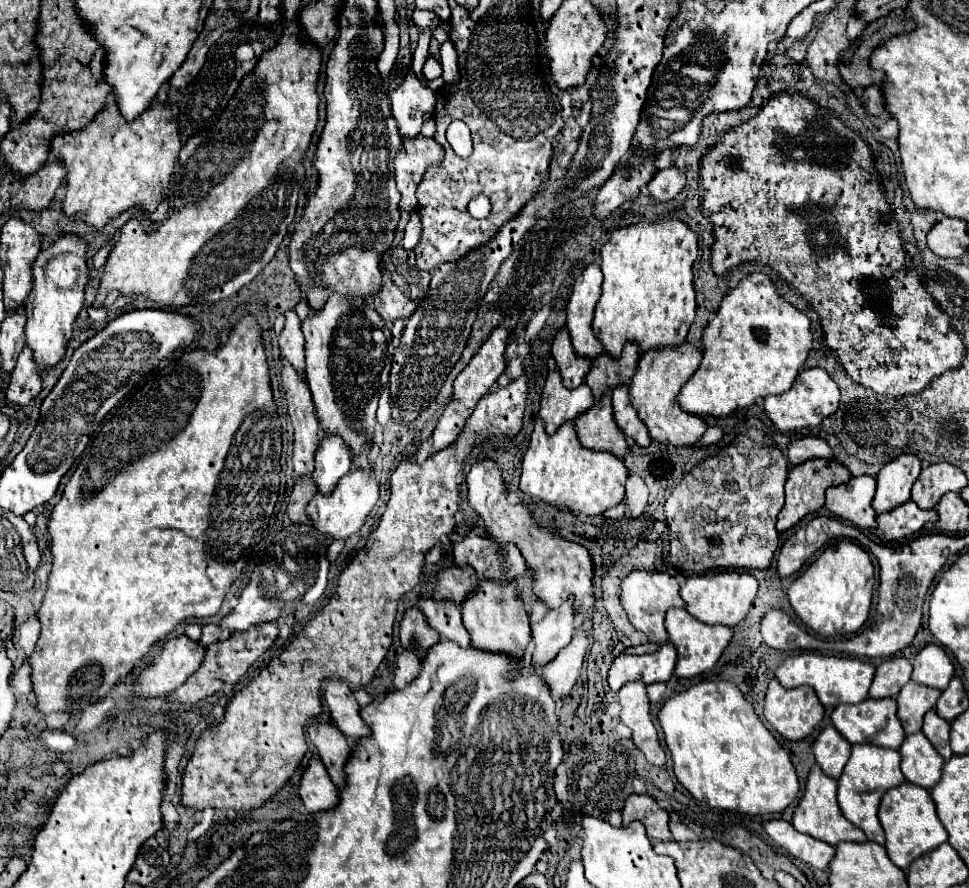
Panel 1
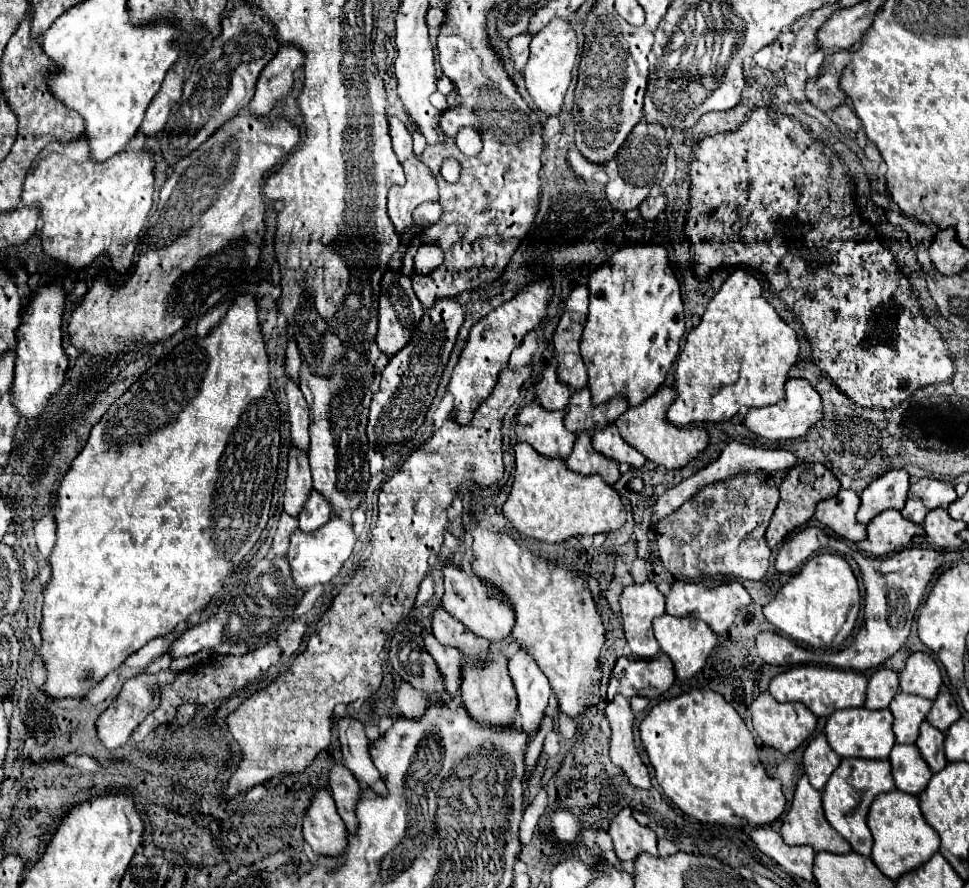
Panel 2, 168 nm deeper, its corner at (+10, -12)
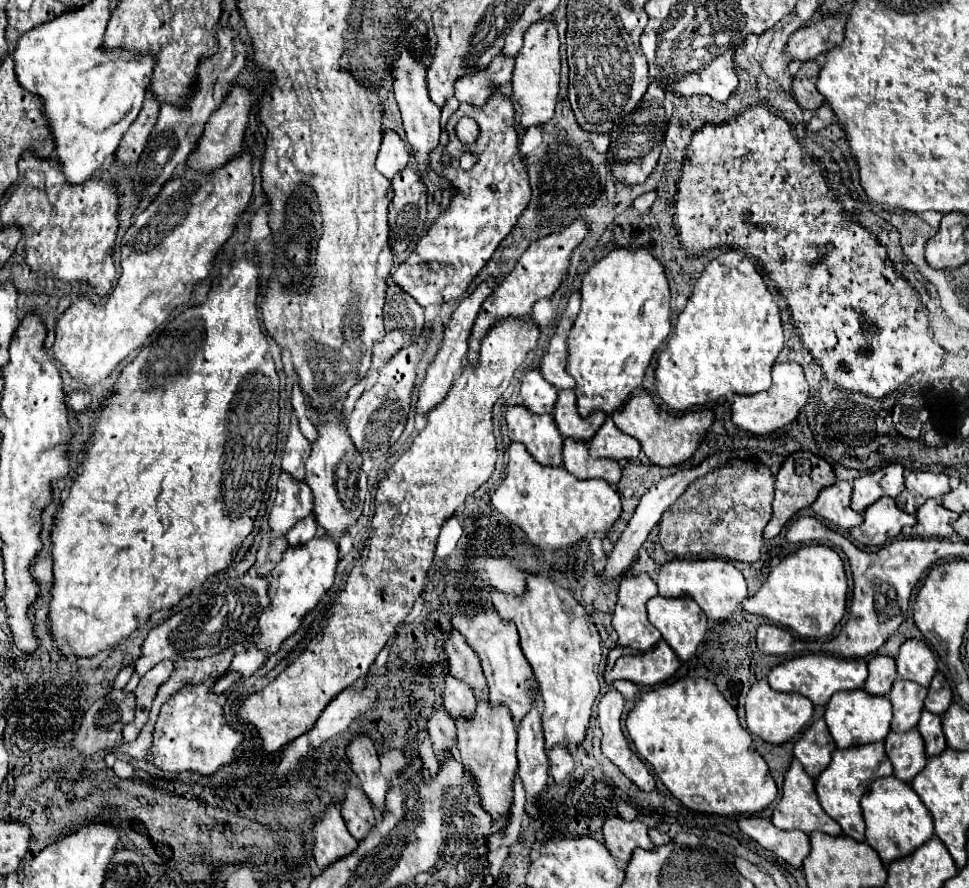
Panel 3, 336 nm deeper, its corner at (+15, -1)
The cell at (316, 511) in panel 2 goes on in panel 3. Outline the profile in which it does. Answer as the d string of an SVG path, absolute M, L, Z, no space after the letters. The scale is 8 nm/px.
M312 516L304 518L304 522L296 524L288 534L286 534L286 540L290 546L300 546L300 544L306 544L308 540L312 540L318 532L318 526L316 522L312 522Z

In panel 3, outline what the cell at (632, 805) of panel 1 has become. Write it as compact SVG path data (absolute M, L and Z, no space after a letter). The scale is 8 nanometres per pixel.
M610 818L604 822L604 844L610 850L610 854L628 864L634 848L652 850L654 844L648 838L648 826L640 820L626 822L622 818Z

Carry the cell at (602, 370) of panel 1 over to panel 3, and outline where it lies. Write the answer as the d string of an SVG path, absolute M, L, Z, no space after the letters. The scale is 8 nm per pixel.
M560 390L554 406L554 422L564 438L574 438L584 444L592 440L598 428L604 424L604 414L592 414L588 418L580 418L576 410L576 396L572 390Z

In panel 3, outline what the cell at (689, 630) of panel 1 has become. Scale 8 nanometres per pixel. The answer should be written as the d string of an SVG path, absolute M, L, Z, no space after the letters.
M652 596L648 600L648 618L680 660L688 660L696 652L708 626L706 614L690 596Z

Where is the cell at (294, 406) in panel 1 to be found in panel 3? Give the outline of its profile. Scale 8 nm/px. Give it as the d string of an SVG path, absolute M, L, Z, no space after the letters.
M280 474L278 492L268 516L272 538L284 536L296 522L312 514L312 490L304 482L292 482L288 474Z

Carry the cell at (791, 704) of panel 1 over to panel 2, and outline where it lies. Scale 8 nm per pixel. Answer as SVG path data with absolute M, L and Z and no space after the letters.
M769 691L761 693L753 703L751 703L751 719L757 735L763 739L763 743L775 747L781 753L791 753L795 751L815 729L817 717L805 709L801 703L777 703Z

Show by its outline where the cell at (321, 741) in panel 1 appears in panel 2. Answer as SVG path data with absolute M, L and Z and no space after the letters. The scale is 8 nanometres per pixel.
M335 763L329 773L329 791L335 799L337 811L345 821L345 827L353 831L357 827L355 819L355 803L359 797L359 781L355 775L341 763Z

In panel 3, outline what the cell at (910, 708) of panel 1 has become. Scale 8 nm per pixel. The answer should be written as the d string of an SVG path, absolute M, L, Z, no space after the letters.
M896 680L890 690L890 702L894 706L892 730L894 732L908 732L916 728L920 720L920 712L924 708L924 698L928 690L916 682Z

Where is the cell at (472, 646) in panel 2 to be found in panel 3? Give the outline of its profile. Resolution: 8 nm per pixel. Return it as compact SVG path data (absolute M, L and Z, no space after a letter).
M452 632L446 646L444 646L446 654L448 654L448 662L450 662L450 674L468 684L476 694L484 692L488 688L486 678L482 674L480 668L480 660L476 658L476 652L464 642L464 638L460 636L460 632Z

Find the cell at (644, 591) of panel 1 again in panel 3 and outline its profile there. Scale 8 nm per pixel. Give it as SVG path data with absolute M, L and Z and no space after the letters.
M638 574L638 576L632 576L632 578L620 580L618 602L616 602L614 614L612 614L612 626L618 634L620 646L628 646L628 648L634 648L638 652L644 652L644 650L650 650L662 638L660 632L648 622L648 616L646 616L646 602L656 594L658 594L656 582L648 574Z

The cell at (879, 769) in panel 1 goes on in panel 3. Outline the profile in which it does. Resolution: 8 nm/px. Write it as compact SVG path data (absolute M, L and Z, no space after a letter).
M872 742L864 746L854 746L846 750L836 750L832 754L832 762L828 768L816 778L816 794L820 800L820 806L832 816L844 830L846 836L854 840L864 840L864 818L860 810L860 798L872 784L872 780L890 776L892 774L892 764L884 752L884 742Z

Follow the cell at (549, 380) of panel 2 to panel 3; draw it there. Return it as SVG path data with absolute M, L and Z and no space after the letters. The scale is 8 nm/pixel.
M530 370L522 378L522 406L534 414L552 414L558 390L544 382L540 370Z

